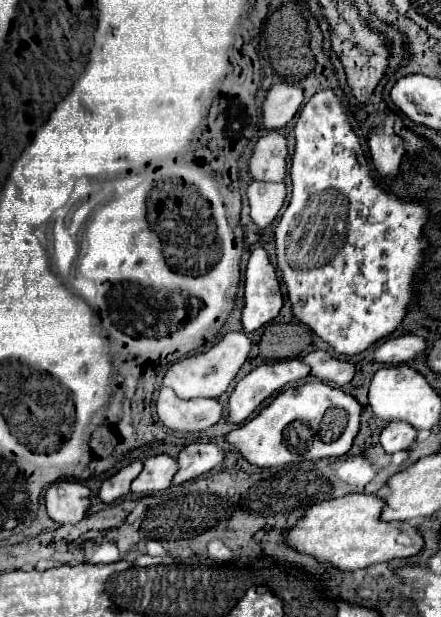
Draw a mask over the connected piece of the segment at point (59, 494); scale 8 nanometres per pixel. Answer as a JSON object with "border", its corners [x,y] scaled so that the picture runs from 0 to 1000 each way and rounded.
{"border":[[[129,778],[111,784],[102,801],[107,833],[129,849],[170,849],[197,833],[202,801],[202,791],[175,778]]]}

